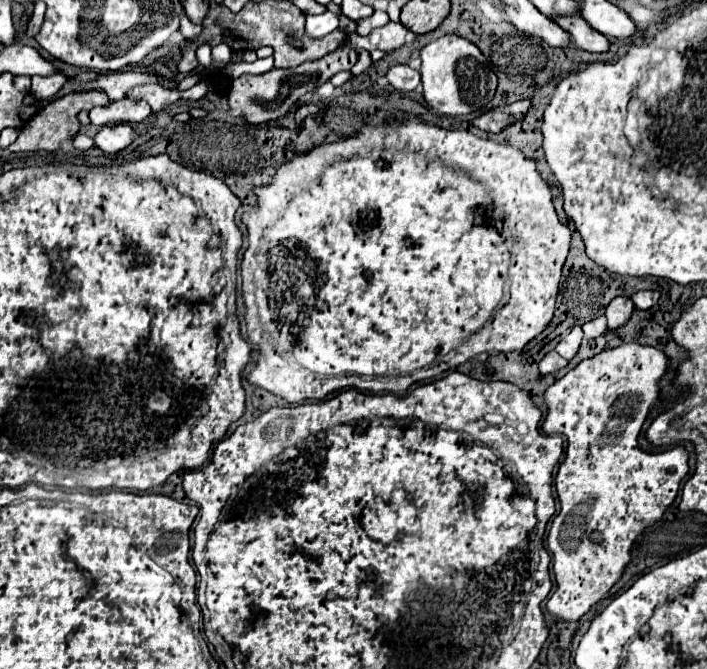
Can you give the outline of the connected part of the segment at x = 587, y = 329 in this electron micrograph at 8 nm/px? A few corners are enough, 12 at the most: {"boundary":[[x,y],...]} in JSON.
{"boundary":[[606,317],[584,323],[584,337],[596,339],[606,333]]}

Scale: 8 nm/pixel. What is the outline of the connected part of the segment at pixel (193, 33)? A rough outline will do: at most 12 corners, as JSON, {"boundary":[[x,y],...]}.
{"boundary":[[184,15],[179,31],[186,39],[195,39],[202,25],[193,24]]}

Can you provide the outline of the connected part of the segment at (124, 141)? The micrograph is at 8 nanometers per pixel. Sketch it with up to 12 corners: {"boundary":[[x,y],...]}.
{"boundary":[[104,125],[94,137],[104,153],[120,153],[132,145],[130,125]]}

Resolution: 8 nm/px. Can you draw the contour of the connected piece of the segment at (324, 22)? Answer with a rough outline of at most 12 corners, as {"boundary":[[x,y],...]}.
{"boundary":[[330,11],[306,15],[306,33],[322,39],[338,29]]}

